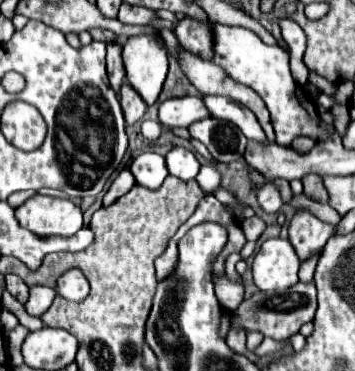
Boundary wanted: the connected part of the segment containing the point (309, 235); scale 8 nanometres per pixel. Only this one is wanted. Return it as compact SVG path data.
M297 209L289 223L289 241L295 247L301 261L323 249L333 233L335 233L333 225L319 221L305 209Z

